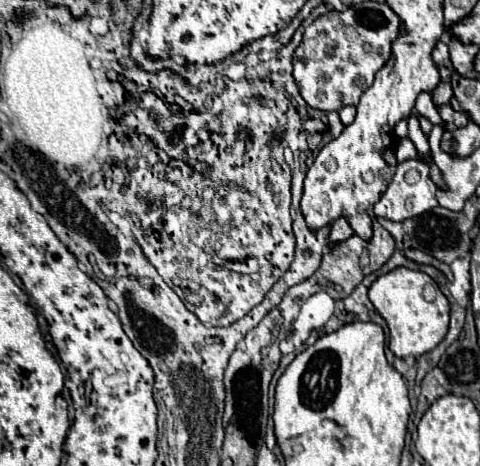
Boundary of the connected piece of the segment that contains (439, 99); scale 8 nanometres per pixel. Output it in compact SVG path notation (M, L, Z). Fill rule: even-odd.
M439 84L433 92L431 92L431 98L433 98L433 104L435 106L443 106L443 104L449 104L451 100L451 86L449 84Z

